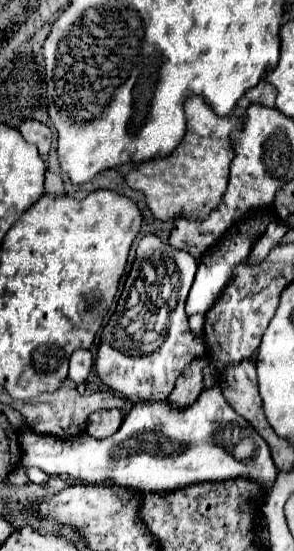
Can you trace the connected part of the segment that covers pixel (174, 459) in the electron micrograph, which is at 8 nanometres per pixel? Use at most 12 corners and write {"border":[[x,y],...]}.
{"border":[[220,387],[108,439],[28,429],[24,467],[138,491],[278,473]]}

